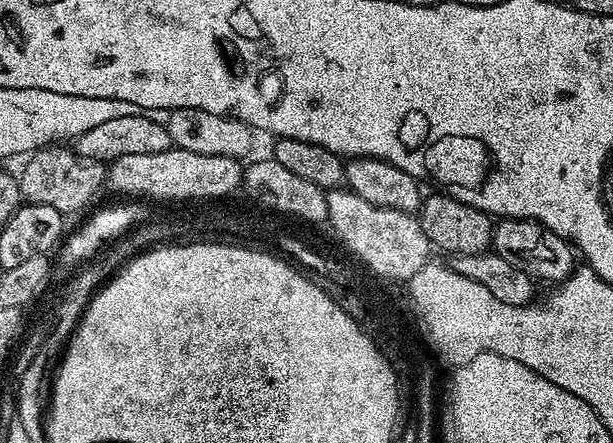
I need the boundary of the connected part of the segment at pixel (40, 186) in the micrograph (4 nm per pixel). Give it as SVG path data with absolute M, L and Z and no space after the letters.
M50 144L33 151L24 159L25 167L19 173L22 199L28 204L47 204L63 216L81 210L107 182L107 170L94 158L85 158L76 149L65 144Z

